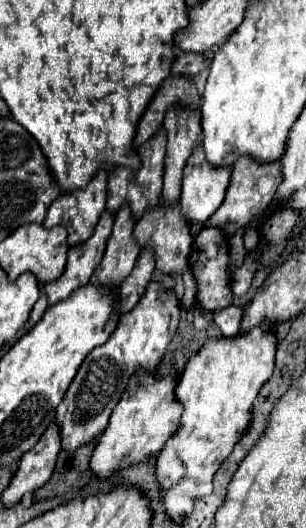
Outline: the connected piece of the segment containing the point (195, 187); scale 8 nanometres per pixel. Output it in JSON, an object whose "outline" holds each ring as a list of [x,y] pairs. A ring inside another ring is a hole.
{"outline":[[[202,143],[196,145],[196,153],[192,153],[184,167],[180,195],[180,207],[192,225],[202,225],[222,205],[228,181],[230,169],[212,169],[204,157]]]}

